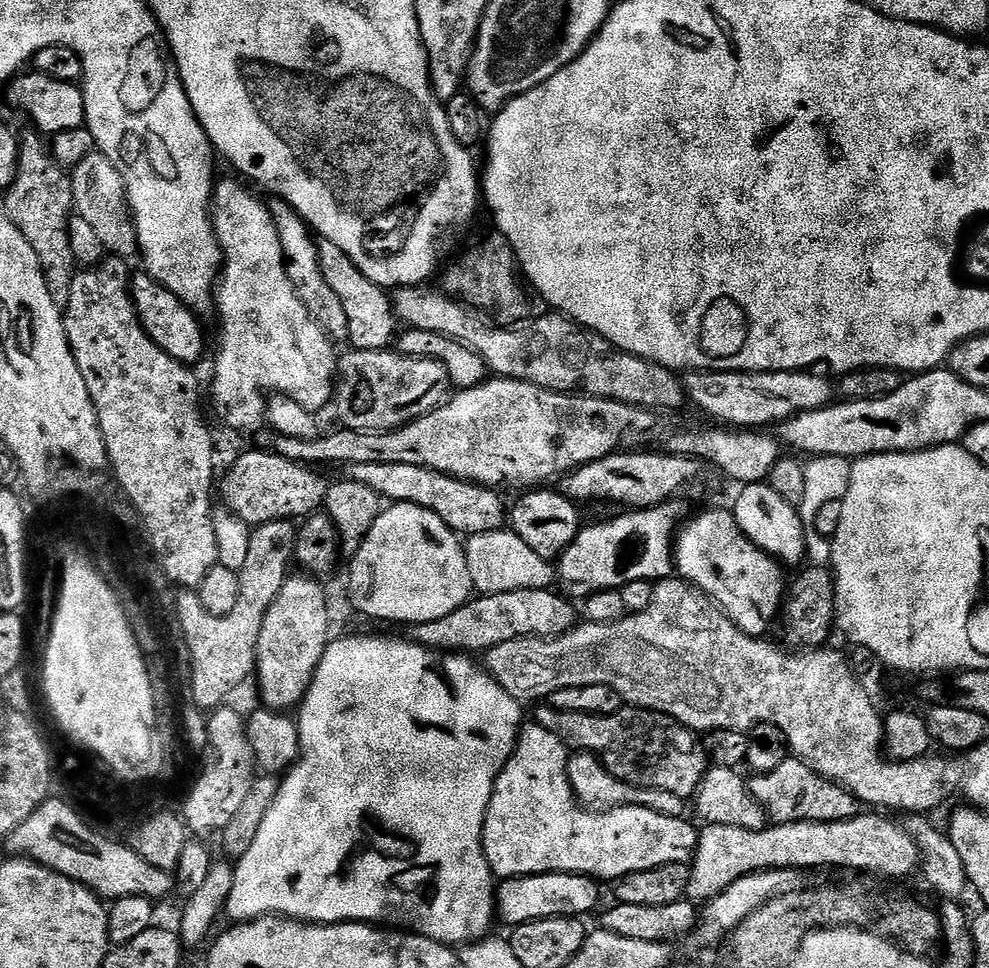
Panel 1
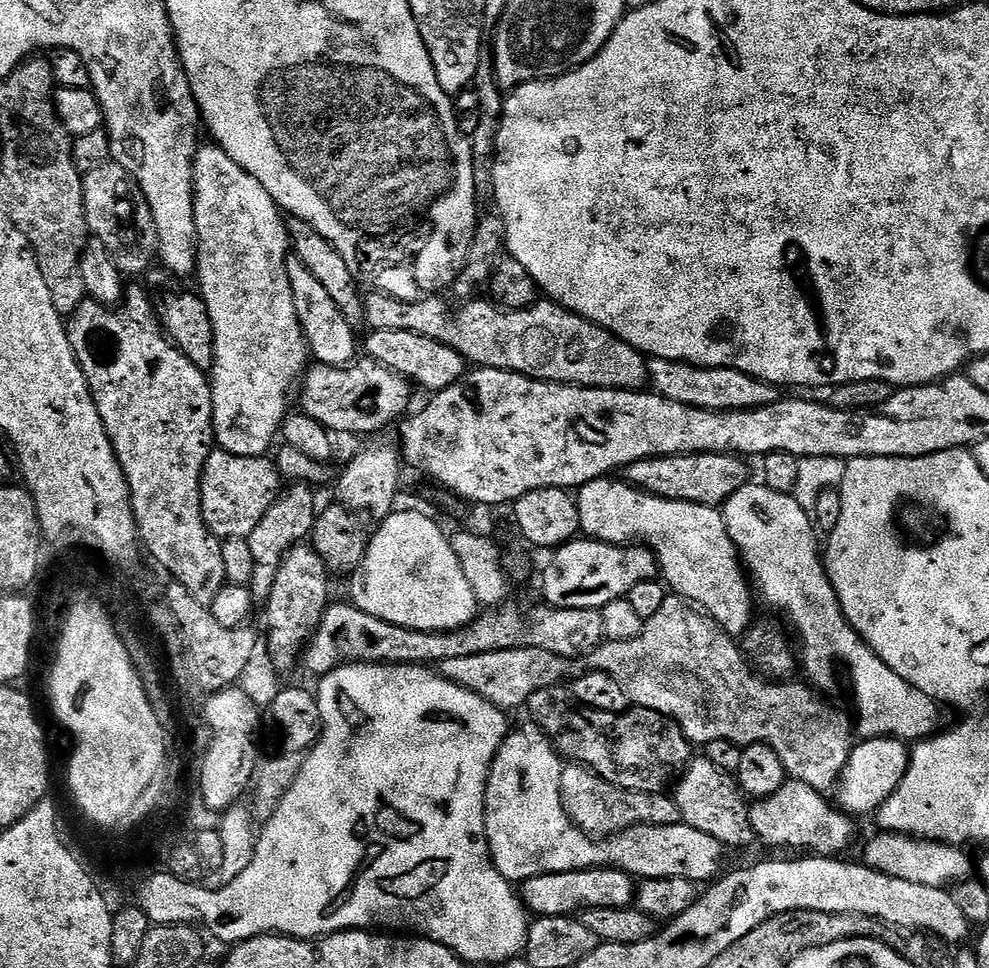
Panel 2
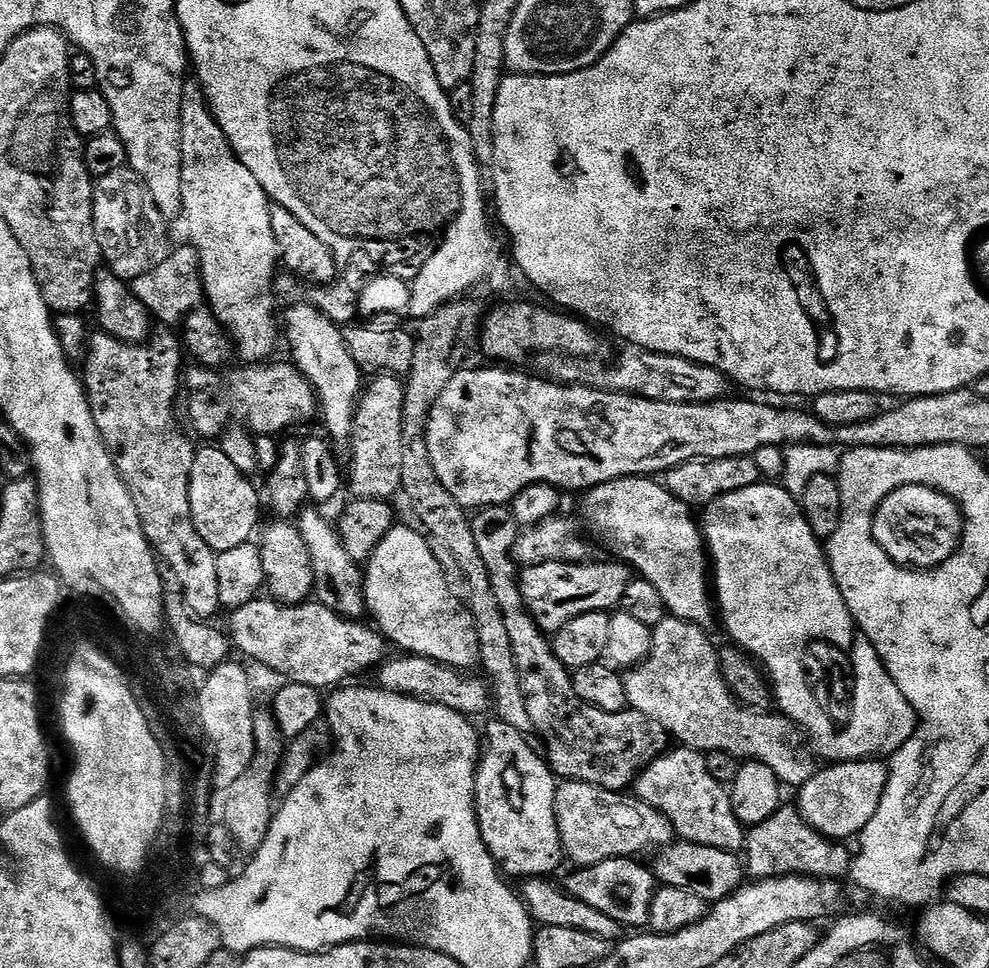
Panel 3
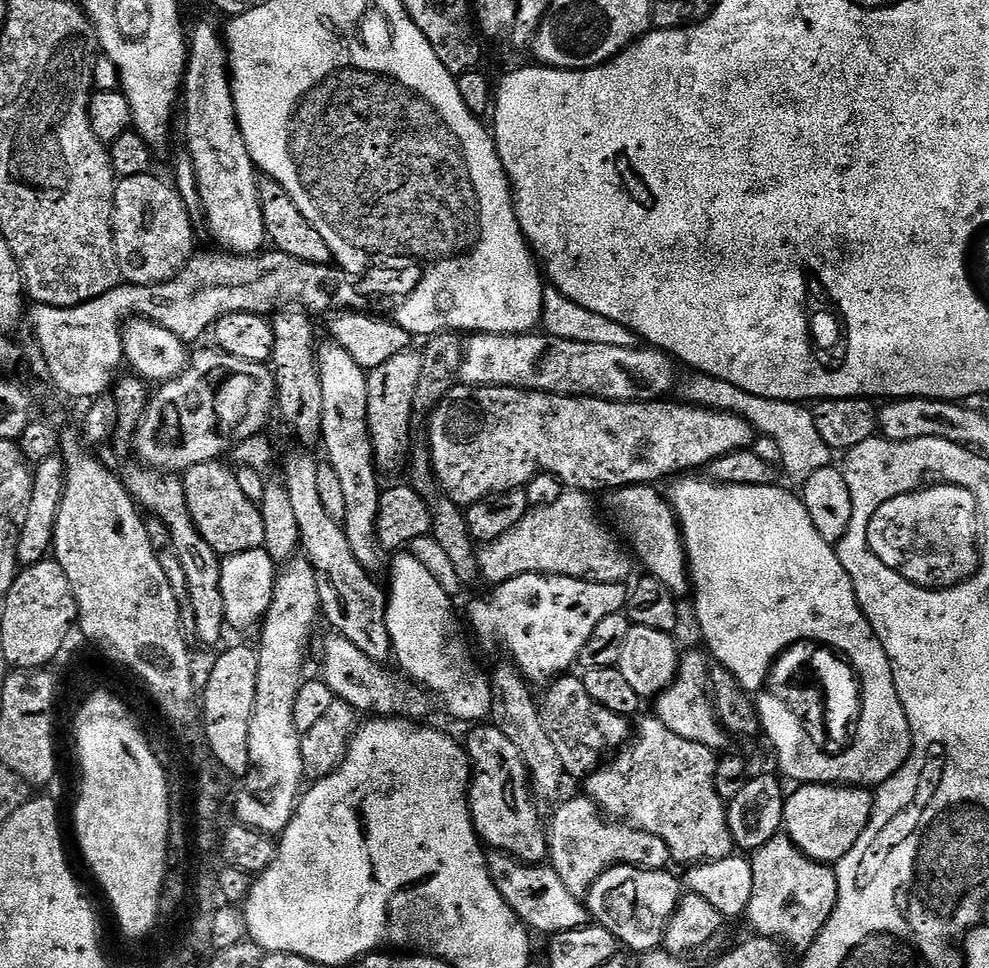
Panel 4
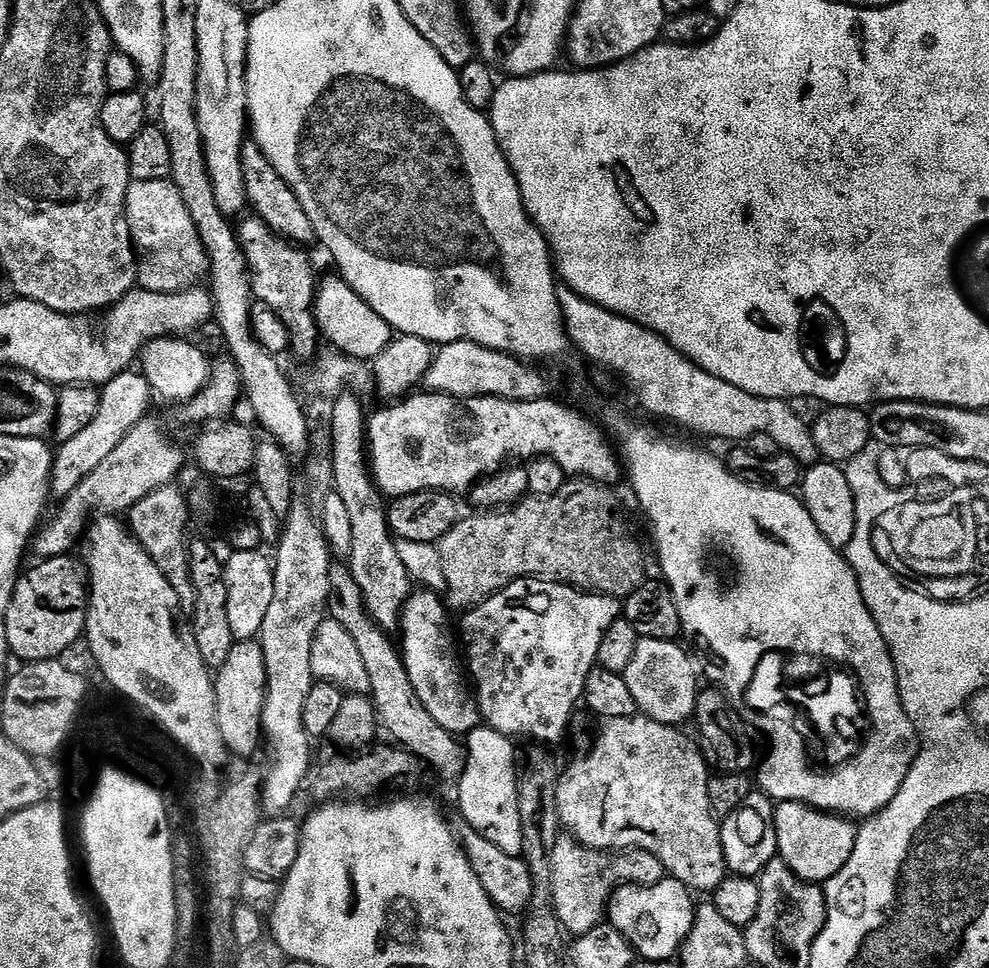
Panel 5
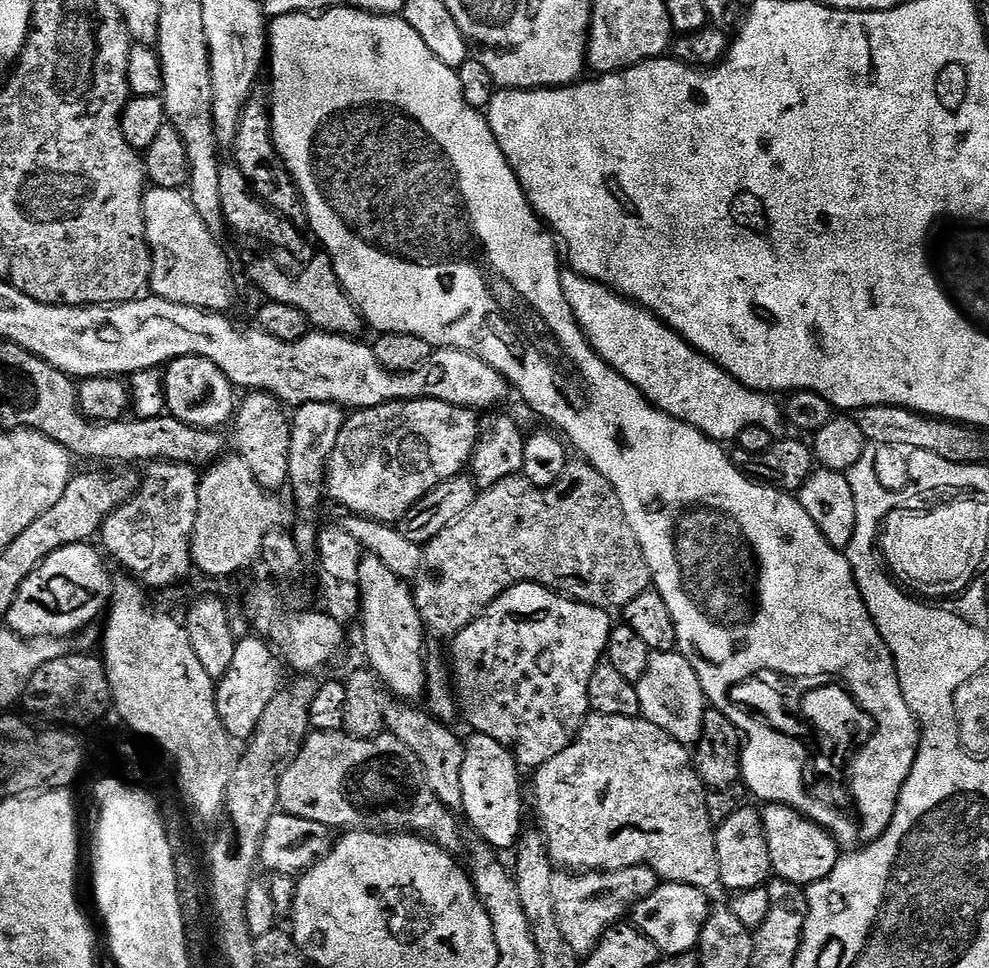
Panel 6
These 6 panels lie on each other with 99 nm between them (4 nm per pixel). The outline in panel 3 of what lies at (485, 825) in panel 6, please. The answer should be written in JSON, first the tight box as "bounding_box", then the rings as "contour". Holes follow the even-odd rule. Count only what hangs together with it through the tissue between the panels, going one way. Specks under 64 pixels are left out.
{"bounding_box":[476,719,566,878],"contour":[[[493,719],[476,765],[476,817],[490,854],[509,877],[548,878],[566,860],[554,814],[558,780],[528,739],[514,726]]]}

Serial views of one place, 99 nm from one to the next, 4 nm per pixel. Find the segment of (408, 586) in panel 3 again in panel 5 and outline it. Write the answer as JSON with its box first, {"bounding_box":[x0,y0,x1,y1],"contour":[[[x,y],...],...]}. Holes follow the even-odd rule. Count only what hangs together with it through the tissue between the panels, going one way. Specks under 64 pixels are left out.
{"bounding_box":[398,591,482,738],"contour":[[[413,591],[404,604],[404,613],[400,615],[398,644],[402,649],[406,674],[410,674],[410,682],[414,682],[414,694],[422,698],[422,706],[430,710],[430,718],[434,718],[442,730],[460,738],[481,727],[482,717],[462,667],[457,633],[453,625],[452,628],[448,625],[449,609],[441,597],[440,600],[432,592]]]}

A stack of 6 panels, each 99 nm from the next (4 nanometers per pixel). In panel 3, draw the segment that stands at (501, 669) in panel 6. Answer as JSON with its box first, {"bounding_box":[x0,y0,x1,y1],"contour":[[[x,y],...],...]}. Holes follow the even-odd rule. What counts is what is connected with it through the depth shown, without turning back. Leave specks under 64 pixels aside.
{"bounding_box":[520,562,634,634],"contour":[[[546,562],[525,567],[520,576],[520,589],[536,623],[545,633],[554,634],[587,612],[608,612],[619,605],[626,586],[634,579],[634,573],[623,562],[612,564],[563,564]]]}

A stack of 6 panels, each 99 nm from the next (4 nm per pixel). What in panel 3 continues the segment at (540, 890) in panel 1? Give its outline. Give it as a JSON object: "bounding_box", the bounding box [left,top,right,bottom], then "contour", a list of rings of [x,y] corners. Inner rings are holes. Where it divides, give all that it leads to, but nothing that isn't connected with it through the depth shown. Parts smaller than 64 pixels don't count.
{"bounding_box":[562,858,658,930],"contour":[[[636,858],[622,860],[603,860],[589,868],[576,868],[573,876],[562,881],[565,892],[574,898],[586,902],[586,906],[594,906],[594,910],[602,910],[609,918],[614,918],[621,926],[640,930],[647,925],[650,914],[650,902],[654,898],[658,881],[651,867],[643,868]]]}

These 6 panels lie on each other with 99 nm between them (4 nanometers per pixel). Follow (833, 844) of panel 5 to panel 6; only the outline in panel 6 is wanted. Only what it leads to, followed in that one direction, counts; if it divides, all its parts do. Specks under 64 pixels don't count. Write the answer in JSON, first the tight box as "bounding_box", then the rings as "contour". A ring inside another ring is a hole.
{"bounding_box":[760,803,842,886],"contour":[[[765,803],[760,817],[766,830],[766,846],[770,846],[772,870],[779,879],[801,886],[816,884],[829,876],[842,858],[841,849],[832,835],[796,809],[784,804]]]}

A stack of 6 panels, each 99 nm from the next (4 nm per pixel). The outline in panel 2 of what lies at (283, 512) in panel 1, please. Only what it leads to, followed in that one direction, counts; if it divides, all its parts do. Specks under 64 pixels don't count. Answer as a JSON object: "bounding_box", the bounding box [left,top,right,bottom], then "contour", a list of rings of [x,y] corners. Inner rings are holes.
{"bounding_box":[200,449,283,539],"contour":[[[213,449],[207,458],[200,487],[203,520],[217,539],[247,539],[270,510],[270,506],[276,504],[283,488],[283,477],[269,457],[230,456],[224,449]]]}

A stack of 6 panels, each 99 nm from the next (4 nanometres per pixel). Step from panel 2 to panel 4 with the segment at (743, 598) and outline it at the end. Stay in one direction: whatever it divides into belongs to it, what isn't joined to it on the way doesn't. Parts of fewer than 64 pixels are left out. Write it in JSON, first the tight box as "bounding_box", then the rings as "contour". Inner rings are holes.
{"bounding_box":[607,484,690,598],"contour":[[[630,484],[627,488],[609,491],[607,515],[610,520],[612,515],[611,523],[615,531],[626,541],[635,559],[639,563],[640,560],[644,563],[643,571],[647,575],[658,578],[658,582],[665,584],[672,591],[673,596],[680,598],[683,597],[683,592],[685,595],[690,588],[683,537],[680,535],[680,528],[671,503],[665,497],[663,500],[655,492],[656,490],[655,487],[646,484]]]}

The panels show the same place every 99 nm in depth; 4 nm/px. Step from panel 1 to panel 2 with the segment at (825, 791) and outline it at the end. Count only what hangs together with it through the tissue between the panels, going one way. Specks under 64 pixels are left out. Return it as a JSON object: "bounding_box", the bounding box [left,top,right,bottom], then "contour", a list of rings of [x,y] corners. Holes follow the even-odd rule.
{"bounding_box":[748,778,857,858],"contour":[[[791,778],[785,779],[783,786],[765,800],[755,801],[749,807],[748,817],[759,843],[768,848],[793,848],[796,854],[836,858],[844,854],[856,836],[857,821],[853,817],[841,812],[825,793]]]}

